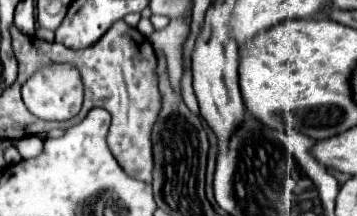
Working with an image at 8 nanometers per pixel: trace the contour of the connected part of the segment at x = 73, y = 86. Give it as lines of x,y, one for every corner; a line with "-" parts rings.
53,63
45,65
43,69
37,69
33,77
25,81
21,87
23,103
27,109
37,115
39,119
49,119
49,121
65,121
75,117
83,105
83,81
79,71
67,63

